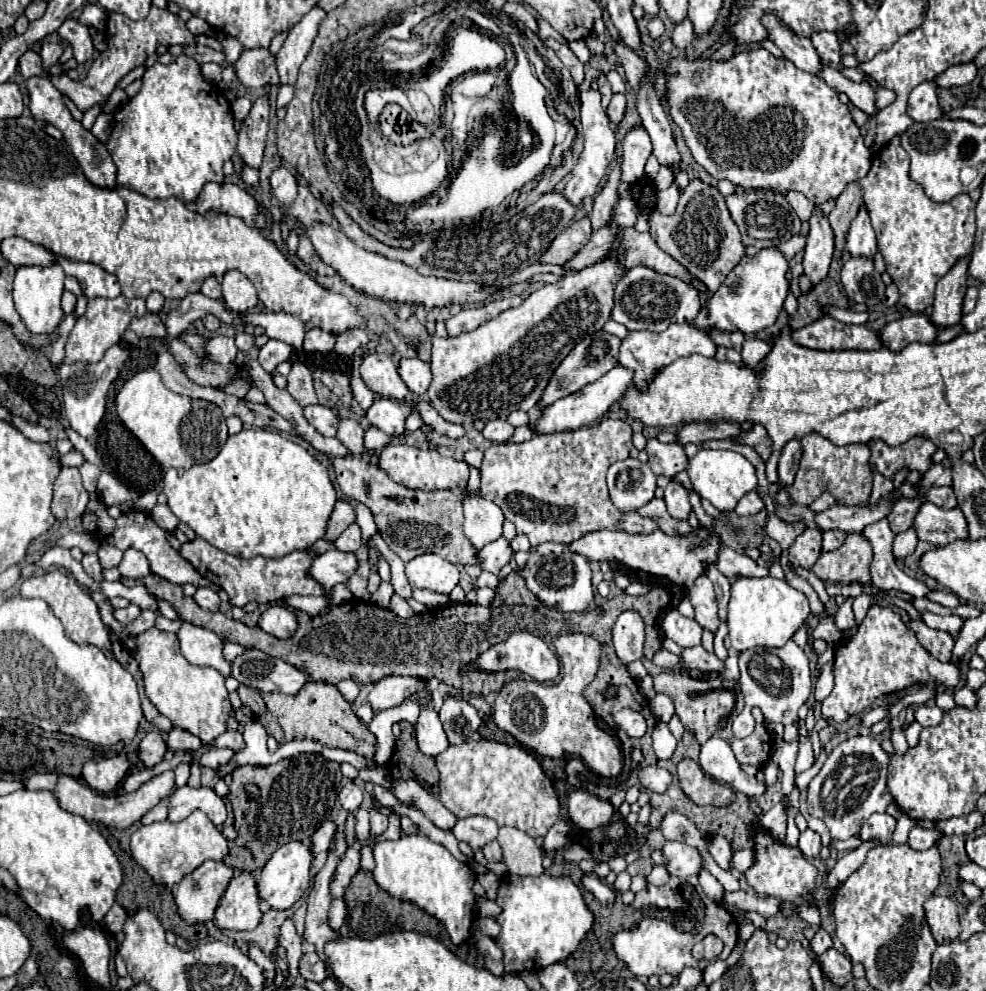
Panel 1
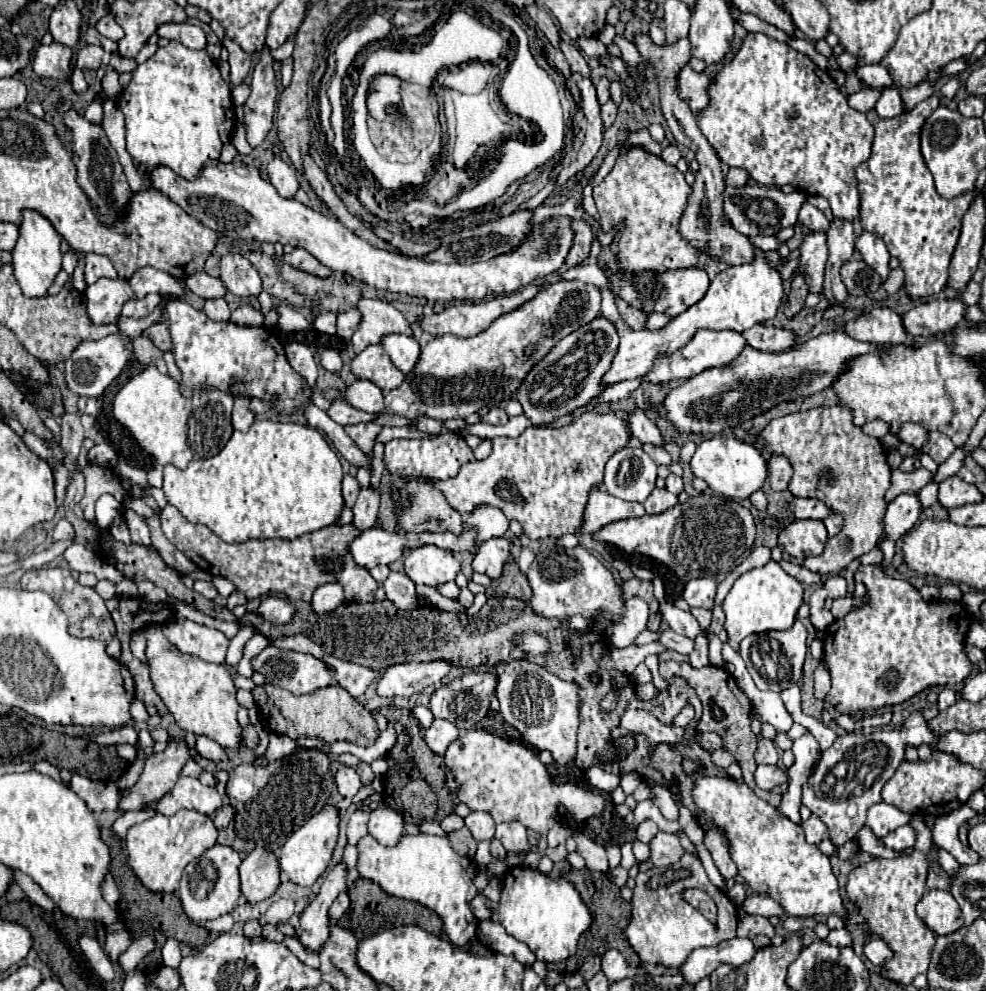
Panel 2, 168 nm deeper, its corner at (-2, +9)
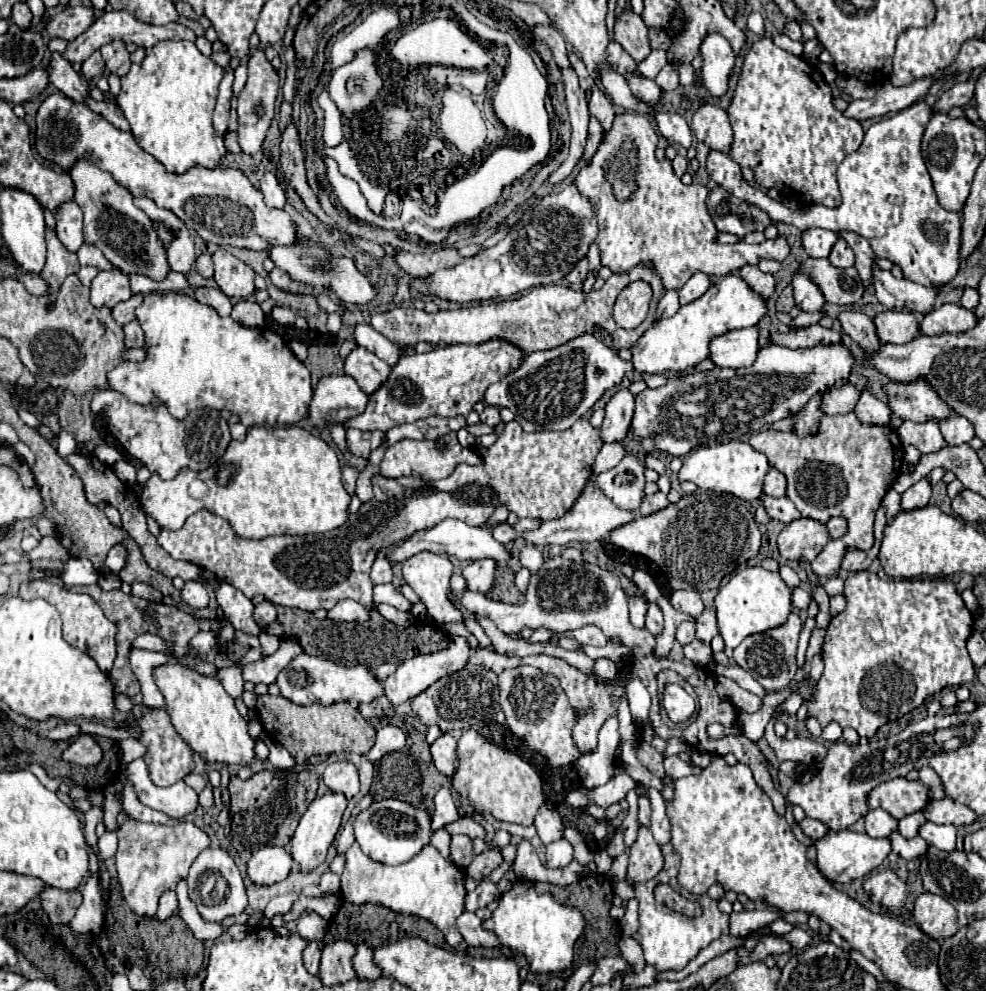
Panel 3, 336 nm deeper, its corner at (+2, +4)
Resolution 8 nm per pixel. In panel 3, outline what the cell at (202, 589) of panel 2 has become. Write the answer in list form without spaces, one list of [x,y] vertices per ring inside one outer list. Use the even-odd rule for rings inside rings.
[[[188,580],[180,590],[180,598],[192,608],[206,608],[208,606],[208,590],[202,582]]]

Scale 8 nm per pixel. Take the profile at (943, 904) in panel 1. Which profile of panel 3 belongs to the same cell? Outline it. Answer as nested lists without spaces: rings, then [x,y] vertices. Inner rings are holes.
[[[920,894],[914,902],[912,916],[918,928],[938,942],[954,936],[958,930],[954,906],[936,894]]]

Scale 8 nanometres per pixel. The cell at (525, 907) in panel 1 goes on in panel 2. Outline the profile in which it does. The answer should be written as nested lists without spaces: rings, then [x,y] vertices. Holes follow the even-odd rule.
[[[512,867],[502,879],[498,923],[508,935],[526,943],[540,961],[552,963],[576,953],[578,939],[590,927],[592,915],[570,881],[550,879],[530,867]]]

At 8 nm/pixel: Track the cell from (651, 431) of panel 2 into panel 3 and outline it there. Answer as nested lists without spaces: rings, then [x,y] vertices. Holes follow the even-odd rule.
[[[620,388],[604,406],[606,416],[600,428],[600,440],[602,442],[620,442],[626,438],[630,430],[630,420],[634,412],[634,396],[630,390]]]

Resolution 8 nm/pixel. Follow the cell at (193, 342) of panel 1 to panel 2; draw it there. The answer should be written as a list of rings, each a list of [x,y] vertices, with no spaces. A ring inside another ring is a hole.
[[[168,301],[166,323],[172,333],[174,357],[182,371],[182,391],[192,393],[198,387],[220,389],[246,397],[278,397],[276,411],[292,413],[310,401],[310,389],[284,357],[280,339],[266,327],[238,327],[230,321],[212,321],[204,311],[190,307],[186,301]]]

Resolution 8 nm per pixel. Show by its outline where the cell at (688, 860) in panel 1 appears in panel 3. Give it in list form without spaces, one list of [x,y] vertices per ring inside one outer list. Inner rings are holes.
[[[640,826],[636,842],[628,848],[628,872],[626,880],[634,886],[640,882],[648,882],[654,878],[662,866],[664,866],[664,856],[656,840],[652,838],[652,832],[646,826]]]

